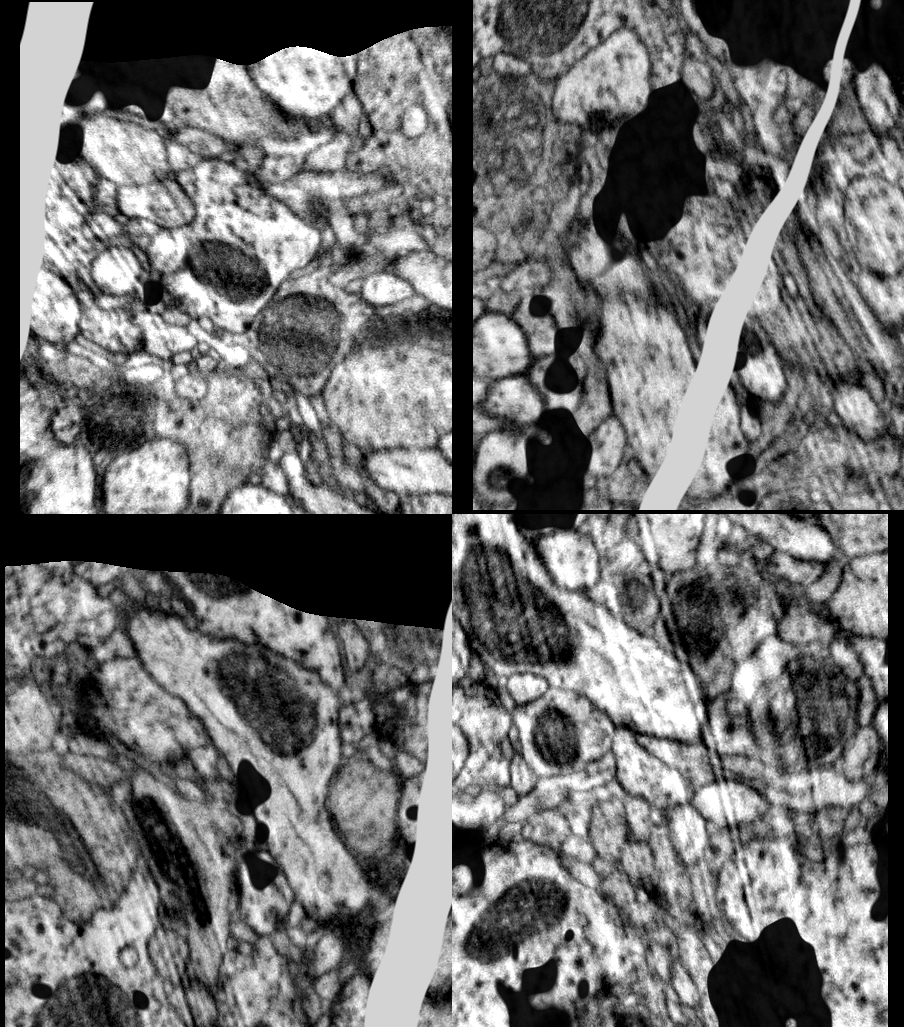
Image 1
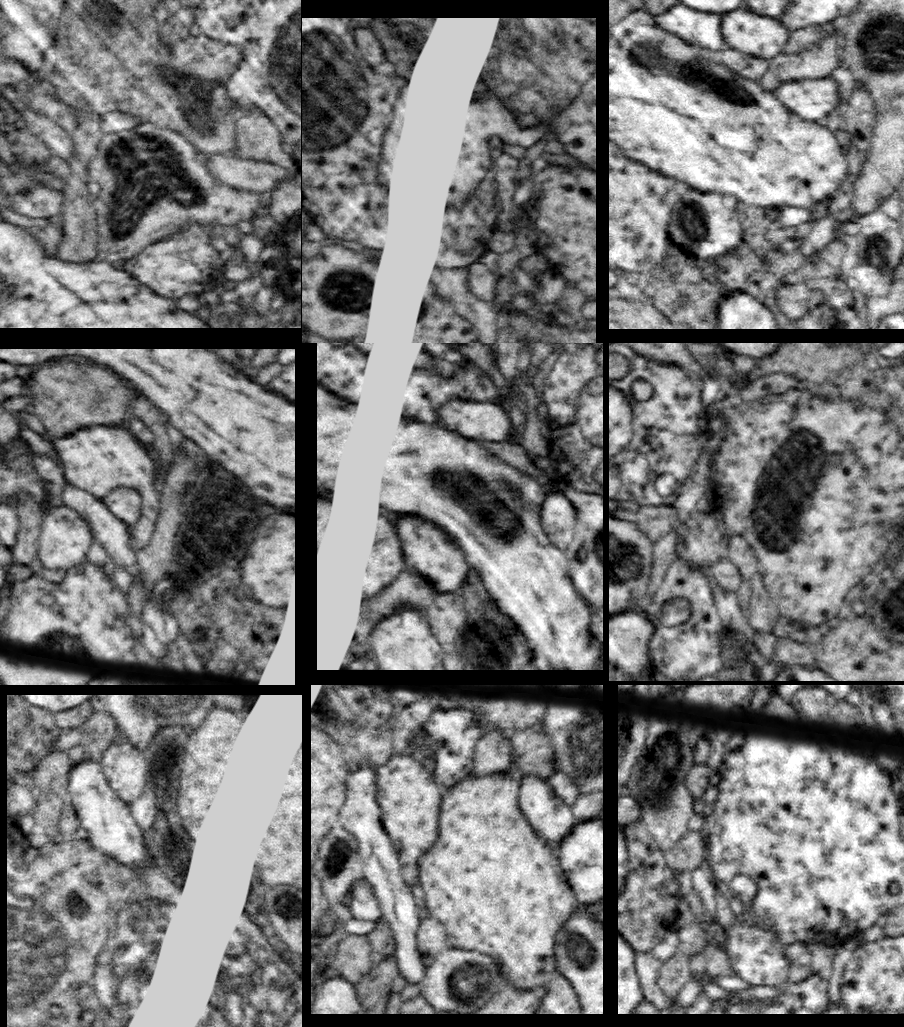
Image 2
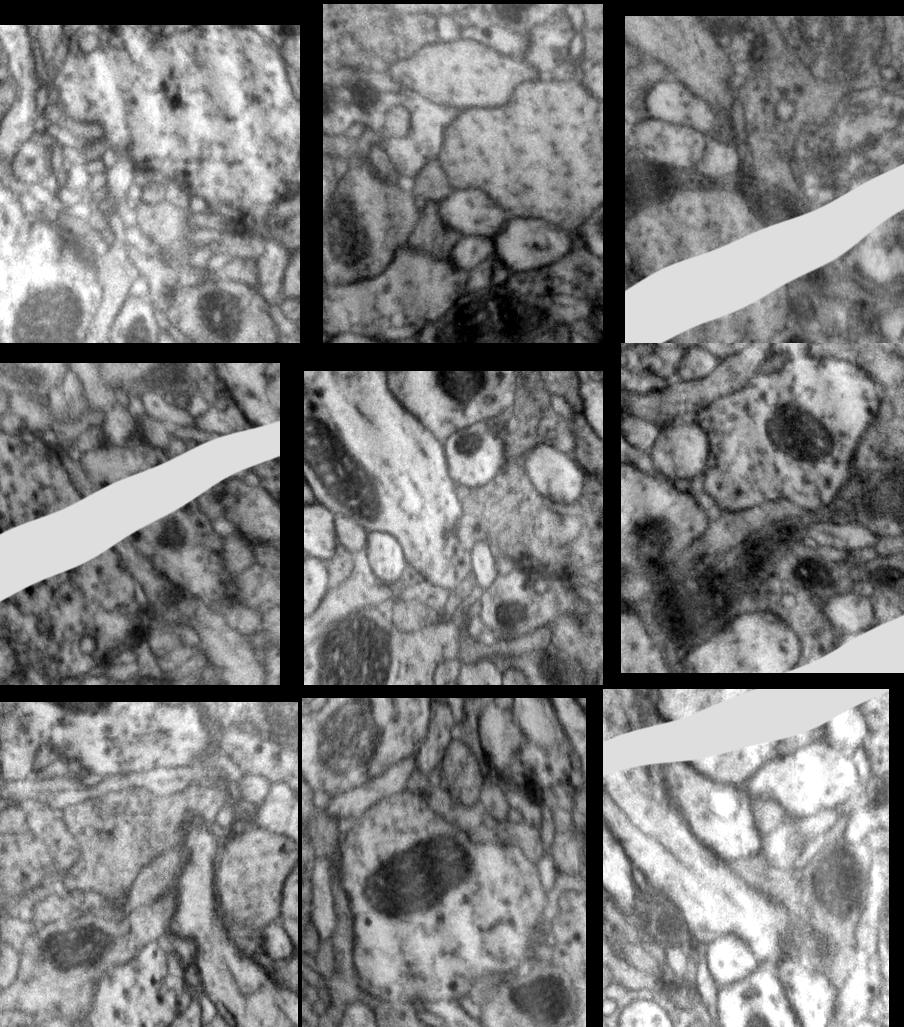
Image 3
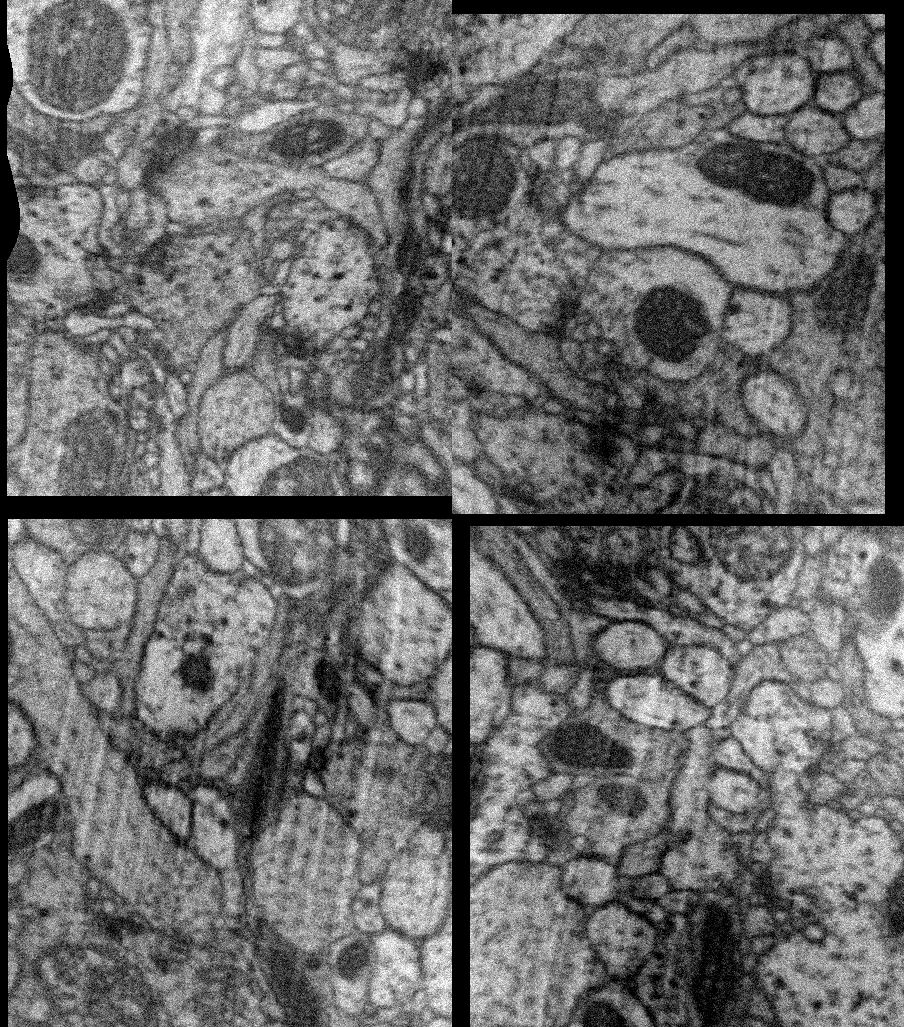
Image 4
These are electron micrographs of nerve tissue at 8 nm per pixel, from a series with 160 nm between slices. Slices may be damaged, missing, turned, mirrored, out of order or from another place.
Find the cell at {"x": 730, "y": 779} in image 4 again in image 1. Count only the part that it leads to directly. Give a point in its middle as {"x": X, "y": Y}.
{"x": 727, "y": 803}

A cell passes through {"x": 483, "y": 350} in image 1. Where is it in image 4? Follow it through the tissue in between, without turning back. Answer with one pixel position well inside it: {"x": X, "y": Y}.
{"x": 780, "y": 84}

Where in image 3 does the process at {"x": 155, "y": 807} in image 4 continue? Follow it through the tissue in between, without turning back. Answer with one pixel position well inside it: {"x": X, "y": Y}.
{"x": 671, "y": 100}

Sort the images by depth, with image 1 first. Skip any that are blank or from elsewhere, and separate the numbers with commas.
1, 2, 3, 4

